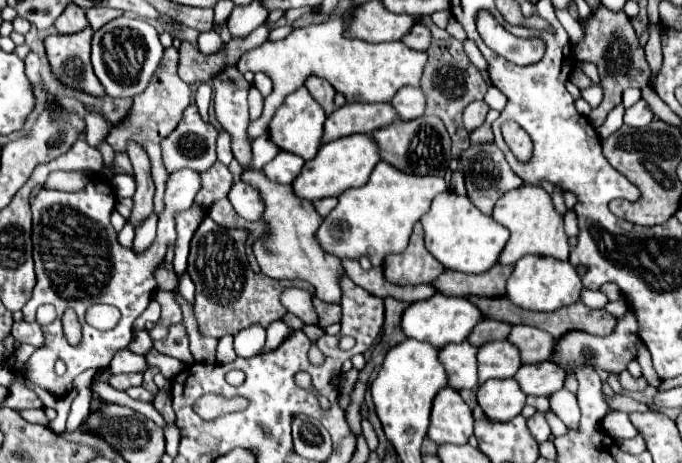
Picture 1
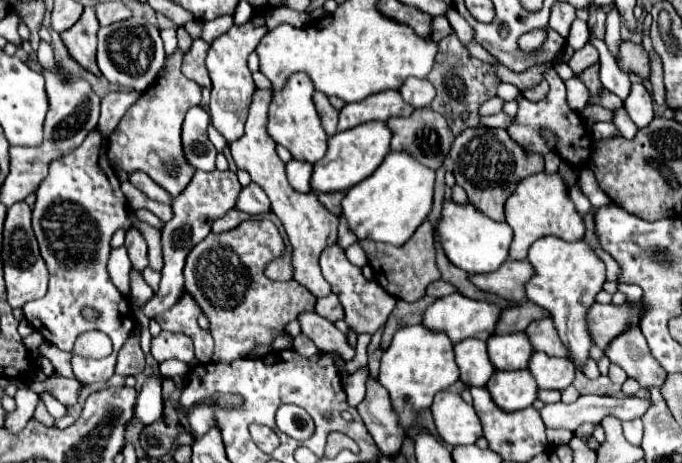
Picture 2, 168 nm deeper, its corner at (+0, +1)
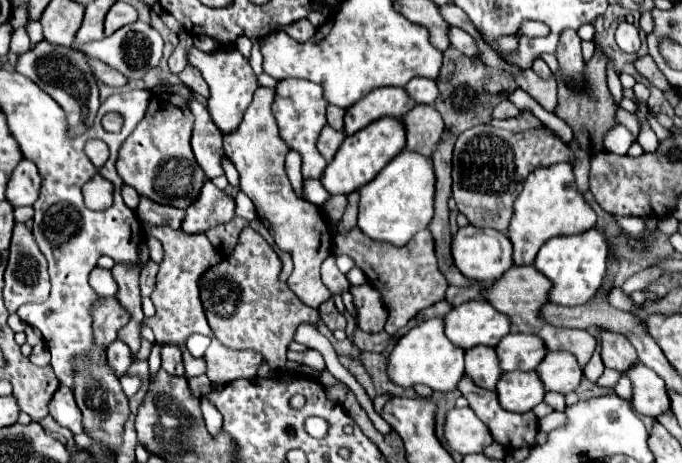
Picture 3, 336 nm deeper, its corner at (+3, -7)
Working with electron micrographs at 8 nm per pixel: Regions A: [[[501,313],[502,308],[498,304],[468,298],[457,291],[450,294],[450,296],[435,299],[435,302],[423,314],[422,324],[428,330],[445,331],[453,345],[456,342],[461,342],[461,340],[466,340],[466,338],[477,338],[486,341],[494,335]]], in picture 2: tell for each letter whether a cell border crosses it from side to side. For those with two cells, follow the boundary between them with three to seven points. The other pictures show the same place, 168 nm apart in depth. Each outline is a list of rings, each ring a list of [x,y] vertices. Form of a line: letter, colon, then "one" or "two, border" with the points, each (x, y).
A: one

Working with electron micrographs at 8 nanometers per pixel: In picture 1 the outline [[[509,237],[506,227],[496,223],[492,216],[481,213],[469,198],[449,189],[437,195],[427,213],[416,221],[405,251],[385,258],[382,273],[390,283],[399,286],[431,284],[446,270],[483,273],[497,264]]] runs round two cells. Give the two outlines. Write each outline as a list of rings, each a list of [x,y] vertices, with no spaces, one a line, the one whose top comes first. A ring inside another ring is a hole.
[[[447,190],[431,202],[427,213],[420,220],[424,229],[425,248],[446,270],[478,274],[497,264],[499,254],[505,248],[510,233],[496,223],[492,216],[485,215],[466,196]]]
[[[420,221],[413,226],[405,251],[389,255],[382,266],[385,279],[399,286],[431,284],[443,271],[445,267],[425,248]]]

